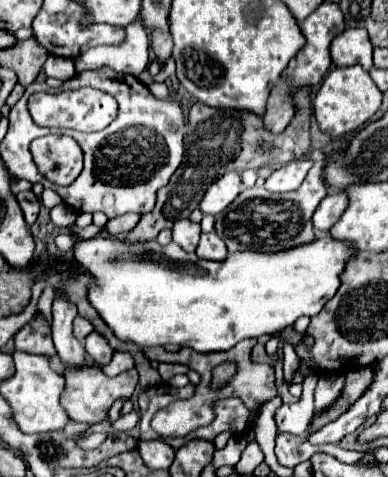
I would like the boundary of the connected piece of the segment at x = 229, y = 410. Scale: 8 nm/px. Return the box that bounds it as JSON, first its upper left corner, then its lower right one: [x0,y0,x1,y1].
[165,398,249,450]

